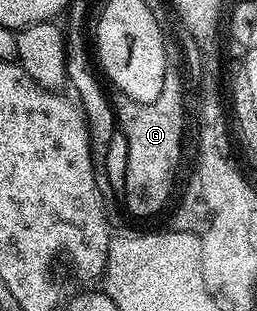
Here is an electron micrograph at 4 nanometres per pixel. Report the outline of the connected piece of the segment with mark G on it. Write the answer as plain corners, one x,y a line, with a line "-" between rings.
174,69
164,71
164,87
152,103
140,103
131,97
126,101
118,101
118,107
114,111
117,132
126,140
126,174
122,177
122,197
126,200
126,209
134,217
150,217
158,213
162,208
167,208
166,200
171,200
169,192
170,172
174,168
174,160
177,157
178,129
179,129
179,90
178,73

